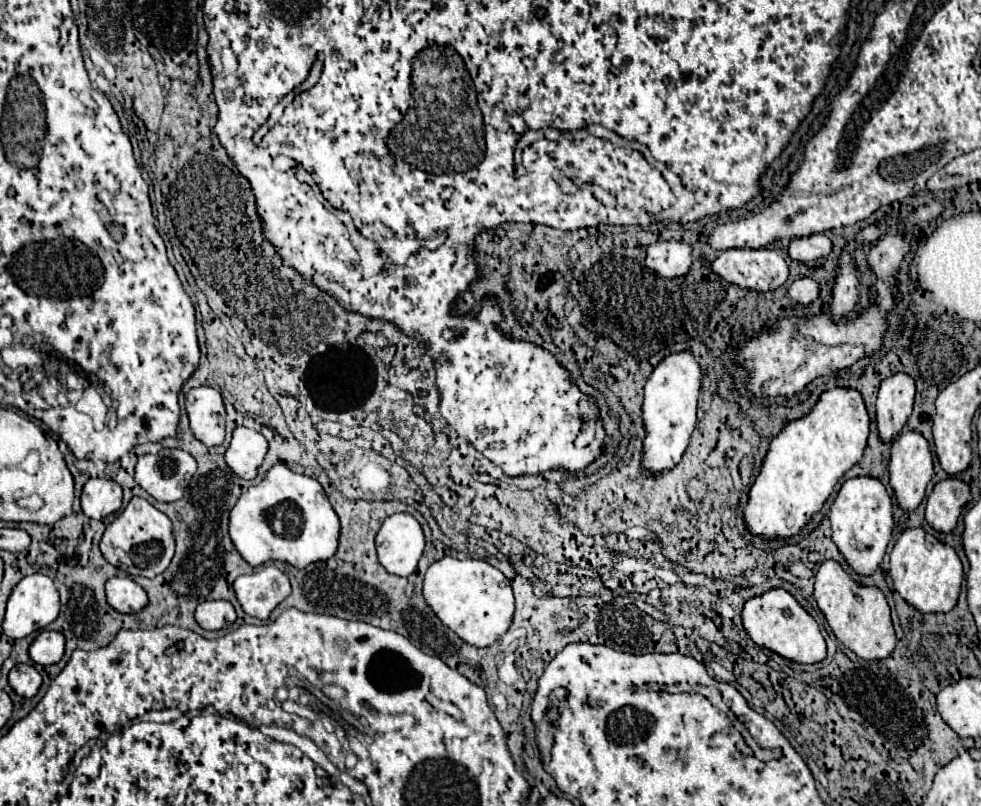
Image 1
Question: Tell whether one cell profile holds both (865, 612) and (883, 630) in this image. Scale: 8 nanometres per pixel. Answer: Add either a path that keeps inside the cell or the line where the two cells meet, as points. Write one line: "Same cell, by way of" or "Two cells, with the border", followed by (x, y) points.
Same cell, by way of (870, 625)

